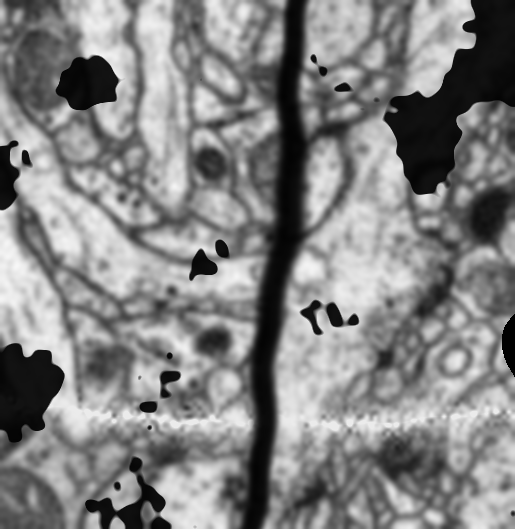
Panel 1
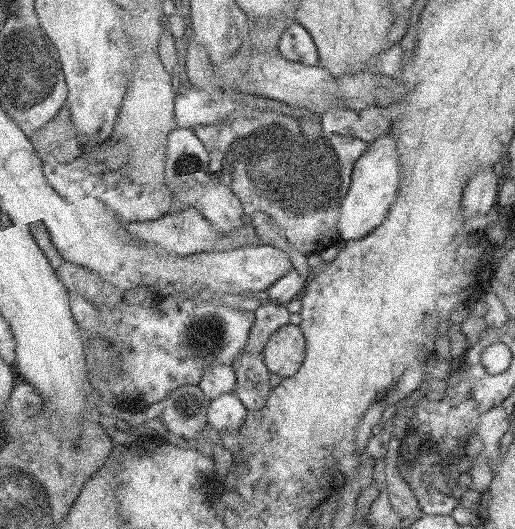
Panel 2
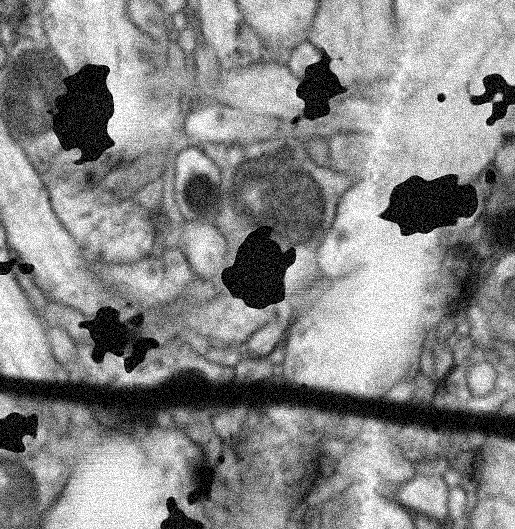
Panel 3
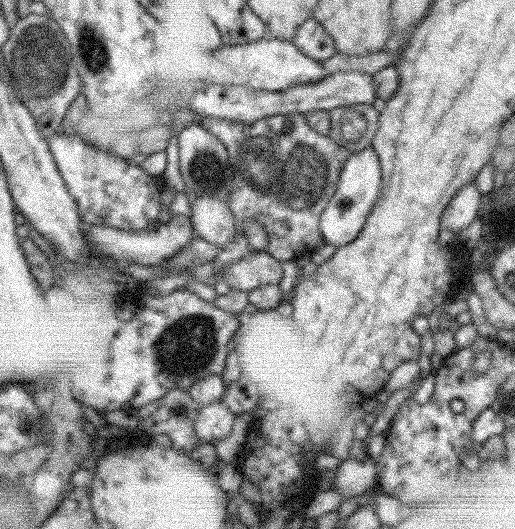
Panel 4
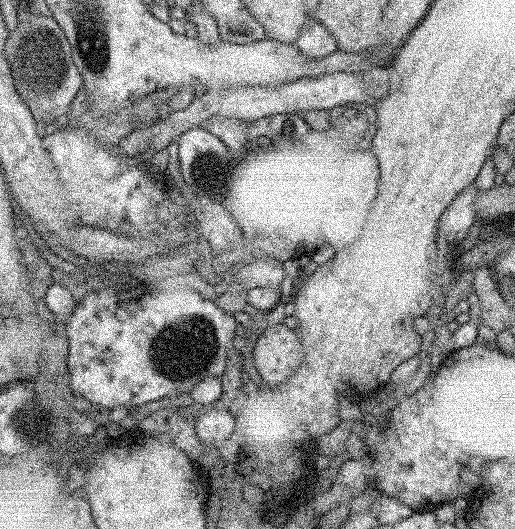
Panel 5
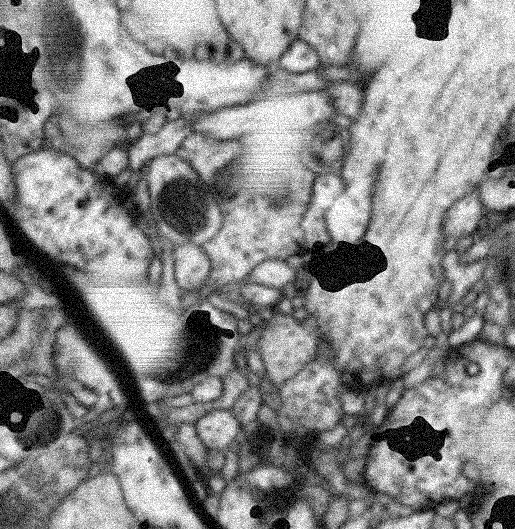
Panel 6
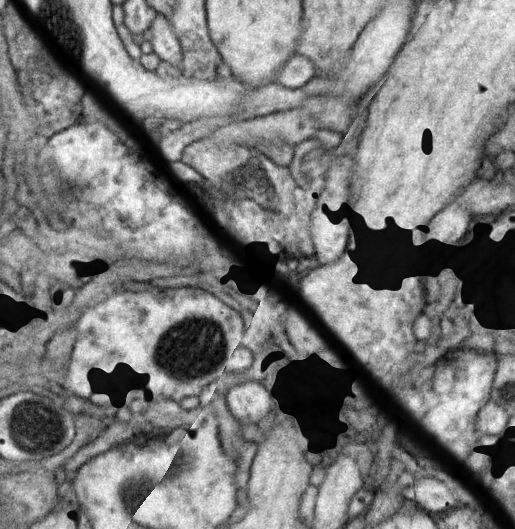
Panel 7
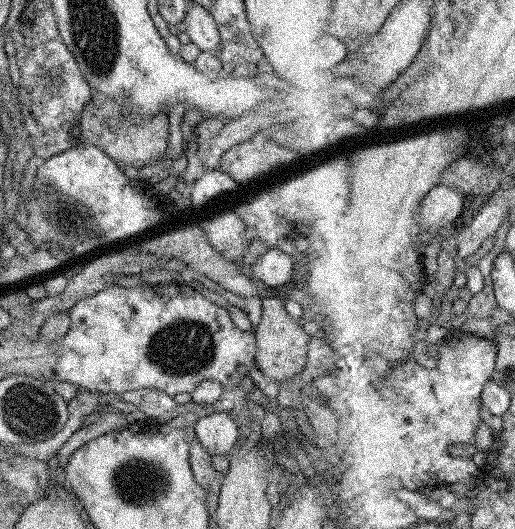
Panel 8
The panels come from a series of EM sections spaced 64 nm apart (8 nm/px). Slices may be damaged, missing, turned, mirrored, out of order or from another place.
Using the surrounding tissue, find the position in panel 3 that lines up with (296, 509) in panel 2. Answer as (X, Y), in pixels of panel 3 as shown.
(284, 501)

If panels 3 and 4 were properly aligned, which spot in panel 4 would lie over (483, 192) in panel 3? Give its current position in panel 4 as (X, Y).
(483, 187)

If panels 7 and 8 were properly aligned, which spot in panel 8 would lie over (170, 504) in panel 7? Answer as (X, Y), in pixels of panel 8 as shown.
(146, 525)

